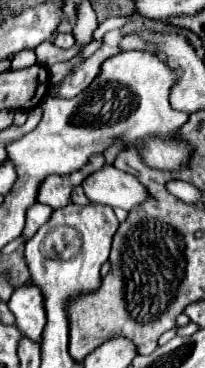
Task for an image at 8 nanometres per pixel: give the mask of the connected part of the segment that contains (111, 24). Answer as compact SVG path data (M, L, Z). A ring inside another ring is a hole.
M120 16L120 18L108 18L108 20L104 20L104 22L94 30L92 40L102 40L102 36L104 36L108 30L116 30L116 28L124 26L126 22L128 22L128 16Z

